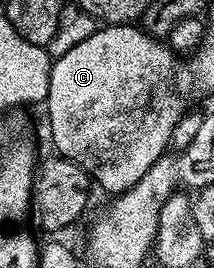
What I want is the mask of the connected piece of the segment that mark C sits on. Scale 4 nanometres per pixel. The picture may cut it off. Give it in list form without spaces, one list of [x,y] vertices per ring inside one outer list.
[[[136,25],[101,26],[70,53],[62,53],[52,64],[46,100],[55,154],[80,166],[96,187],[109,191],[112,197],[142,181],[150,165],[169,150],[174,127],[186,112],[176,88],[176,60],[176,51],[167,42],[152,38]]]

